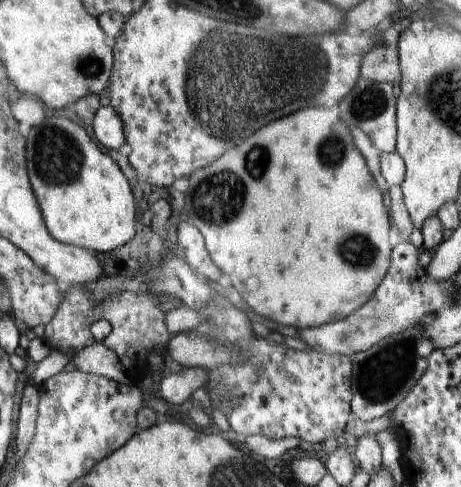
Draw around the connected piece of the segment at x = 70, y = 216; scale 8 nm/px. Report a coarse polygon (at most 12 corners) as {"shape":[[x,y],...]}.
{"shape":[[82,126],[28,136],[52,238],[100,253],[136,234],[128,179]]}

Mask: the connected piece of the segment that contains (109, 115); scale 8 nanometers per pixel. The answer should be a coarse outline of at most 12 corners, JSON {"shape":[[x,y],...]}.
{"shape":[[111,104],[96,111],[92,128],[106,149],[127,142],[122,118]]}

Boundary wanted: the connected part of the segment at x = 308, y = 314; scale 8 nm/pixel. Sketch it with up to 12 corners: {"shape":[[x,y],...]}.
{"shape":[[338,106],[188,178],[244,307],[301,331],[374,294],[388,206]]}

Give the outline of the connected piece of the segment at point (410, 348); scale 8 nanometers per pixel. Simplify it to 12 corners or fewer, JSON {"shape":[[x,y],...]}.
{"shape":[[423,322],[351,356],[351,414],[390,414],[424,374]]}

